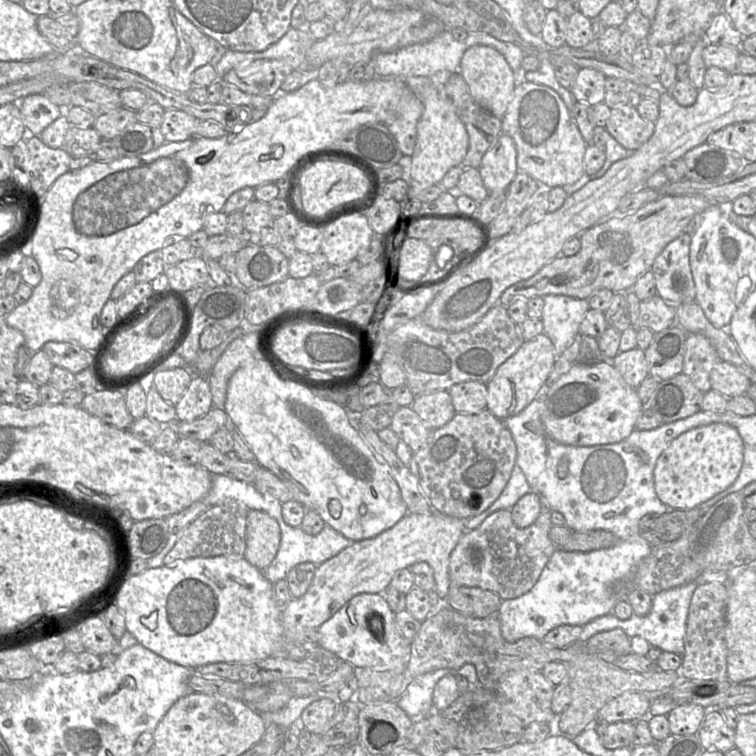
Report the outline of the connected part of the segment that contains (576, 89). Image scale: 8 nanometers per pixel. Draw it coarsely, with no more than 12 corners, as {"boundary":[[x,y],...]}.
{"boundary":[[581,68],[570,86],[589,106],[605,98],[606,76]]}

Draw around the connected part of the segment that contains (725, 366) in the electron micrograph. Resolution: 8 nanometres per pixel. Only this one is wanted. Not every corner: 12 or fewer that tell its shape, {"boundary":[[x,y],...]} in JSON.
{"boundary":[[718,360],[711,389],[732,398],[751,381],[733,364]]}

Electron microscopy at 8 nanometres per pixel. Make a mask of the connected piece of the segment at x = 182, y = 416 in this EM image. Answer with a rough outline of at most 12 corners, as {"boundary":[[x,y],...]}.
{"boundary":[[194,375],[175,405],[177,422],[213,407],[205,376]]}

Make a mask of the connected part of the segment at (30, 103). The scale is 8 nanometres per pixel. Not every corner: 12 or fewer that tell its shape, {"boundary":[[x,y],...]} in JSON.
{"boundary":[[45,94],[18,104],[29,134],[40,135],[61,115]]}

